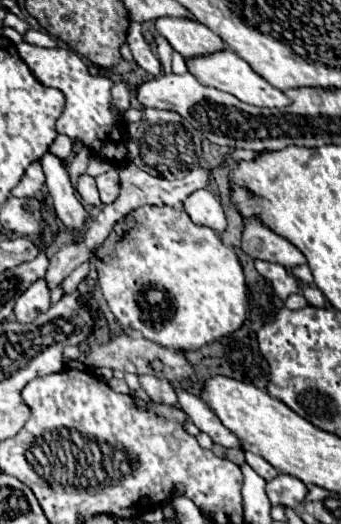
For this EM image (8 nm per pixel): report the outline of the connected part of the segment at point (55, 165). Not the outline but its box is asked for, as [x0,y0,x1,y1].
[41,152,87,238]

